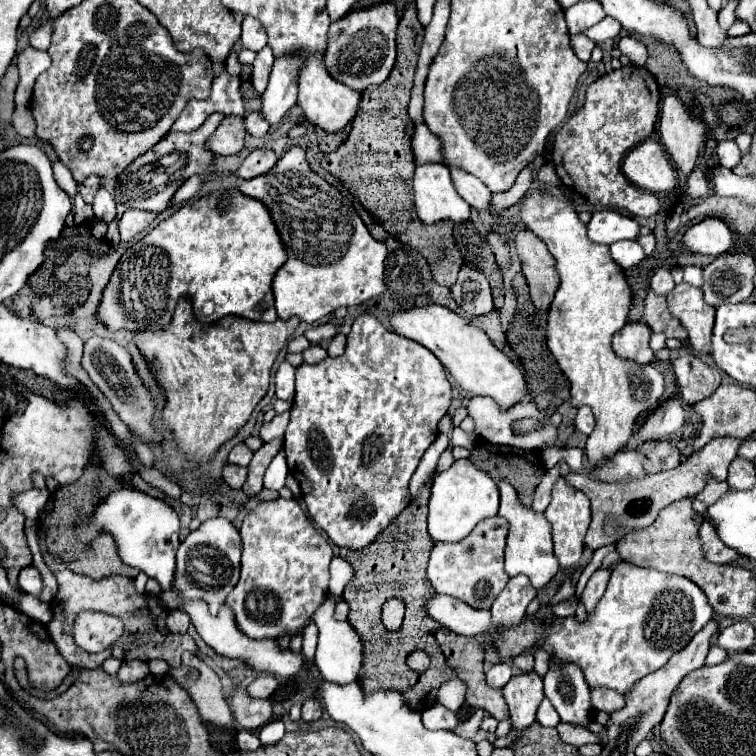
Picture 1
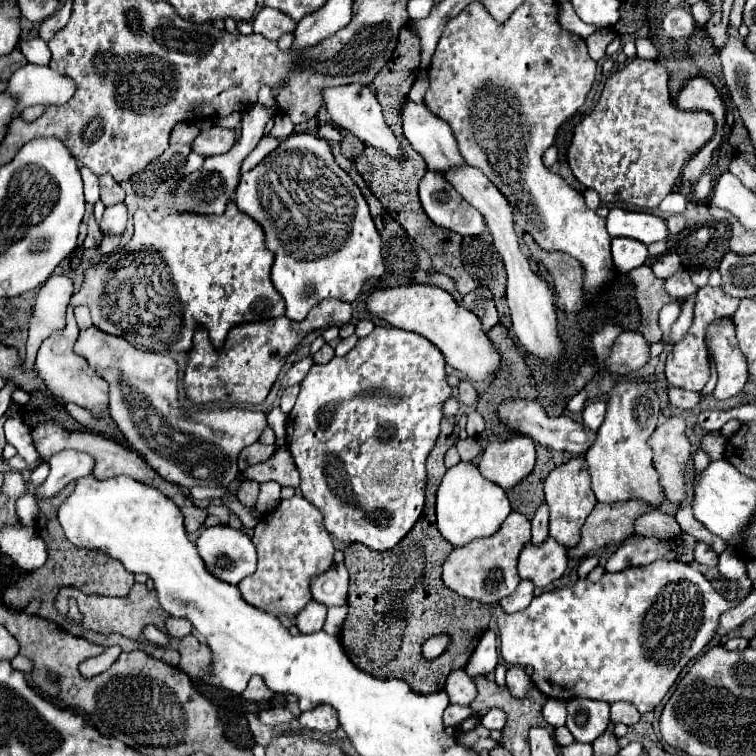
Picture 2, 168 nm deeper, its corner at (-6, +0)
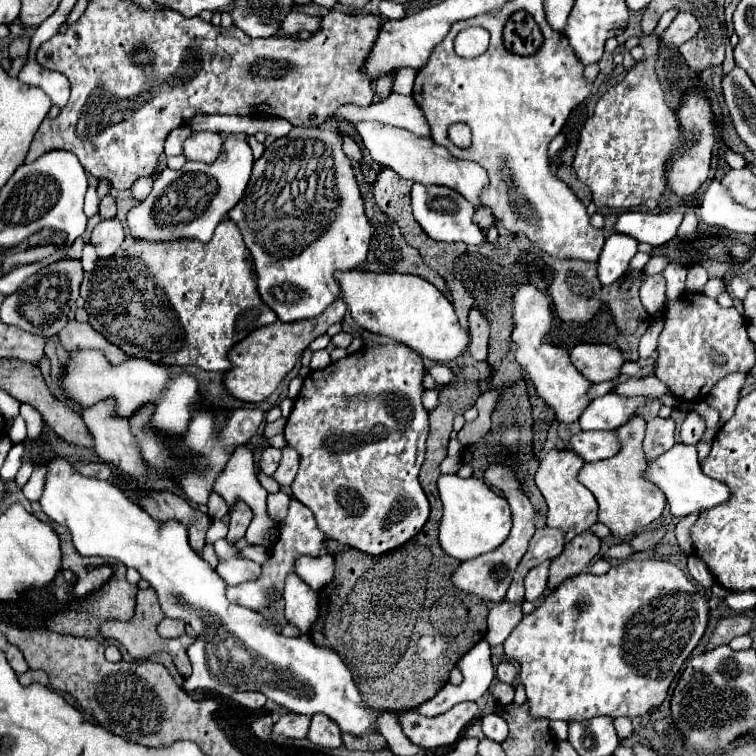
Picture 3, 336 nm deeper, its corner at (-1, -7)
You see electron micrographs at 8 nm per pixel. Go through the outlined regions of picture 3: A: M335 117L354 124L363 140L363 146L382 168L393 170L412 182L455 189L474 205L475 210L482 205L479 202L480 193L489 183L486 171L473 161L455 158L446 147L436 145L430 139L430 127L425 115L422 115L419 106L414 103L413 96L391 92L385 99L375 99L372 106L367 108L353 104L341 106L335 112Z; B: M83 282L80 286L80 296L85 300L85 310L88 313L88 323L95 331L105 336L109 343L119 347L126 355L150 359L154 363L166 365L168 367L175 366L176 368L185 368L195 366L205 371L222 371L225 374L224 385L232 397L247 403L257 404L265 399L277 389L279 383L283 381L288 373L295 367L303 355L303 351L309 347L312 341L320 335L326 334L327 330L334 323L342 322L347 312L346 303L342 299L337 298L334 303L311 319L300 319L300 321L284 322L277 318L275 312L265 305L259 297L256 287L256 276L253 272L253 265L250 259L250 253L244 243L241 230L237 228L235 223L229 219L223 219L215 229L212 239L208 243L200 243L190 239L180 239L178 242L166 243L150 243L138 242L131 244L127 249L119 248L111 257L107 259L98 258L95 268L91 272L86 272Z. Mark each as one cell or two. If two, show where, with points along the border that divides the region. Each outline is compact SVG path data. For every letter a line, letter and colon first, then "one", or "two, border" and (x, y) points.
A: two, border (353, 123), (360, 120), (373, 119), (385, 124), (406, 128), (420, 136), (429, 137)
B: two, border (277, 320), (260, 326), (239, 340), (228, 351), (227, 356), (232, 366), (224, 372)

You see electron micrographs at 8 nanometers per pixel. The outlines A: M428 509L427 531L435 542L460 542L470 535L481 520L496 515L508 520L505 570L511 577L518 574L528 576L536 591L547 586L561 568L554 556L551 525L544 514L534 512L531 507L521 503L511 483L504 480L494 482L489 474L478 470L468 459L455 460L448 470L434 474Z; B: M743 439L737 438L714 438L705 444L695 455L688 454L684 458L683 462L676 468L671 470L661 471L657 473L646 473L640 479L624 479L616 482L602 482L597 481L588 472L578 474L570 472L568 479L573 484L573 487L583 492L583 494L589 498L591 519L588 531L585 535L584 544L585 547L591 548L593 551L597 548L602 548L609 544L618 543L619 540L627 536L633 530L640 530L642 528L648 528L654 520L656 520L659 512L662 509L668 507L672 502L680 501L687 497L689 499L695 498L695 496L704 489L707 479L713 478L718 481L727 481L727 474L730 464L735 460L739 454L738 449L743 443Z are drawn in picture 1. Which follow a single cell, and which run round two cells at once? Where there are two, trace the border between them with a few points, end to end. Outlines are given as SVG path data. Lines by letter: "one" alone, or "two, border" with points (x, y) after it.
A: two, border (497, 483), (499, 495), (498, 514)
B: one

